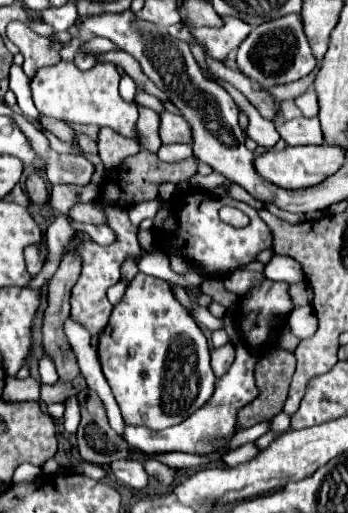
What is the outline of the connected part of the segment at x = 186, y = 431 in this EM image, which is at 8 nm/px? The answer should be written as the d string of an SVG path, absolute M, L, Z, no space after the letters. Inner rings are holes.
M238 342L236 344L236 360L234 360L232 368L222 378L218 378L212 398L202 408L198 408L198 412L188 416L182 424L160 430L160 432L154 432L154 430L144 428L144 426L136 426L136 428L126 426L124 428L126 440L144 452L188 452L188 454L198 454L198 456L220 452L220 462L224 466L232 466L232 468L238 464L254 460L254 456L258 456L258 450L260 450L254 442L242 444L234 450L226 450L226 446L230 444L230 440L238 432L238 420L236 420L238 408L250 404L260 394L256 380L254 380L256 360L258 360L258 352L254 352L244 342Z

